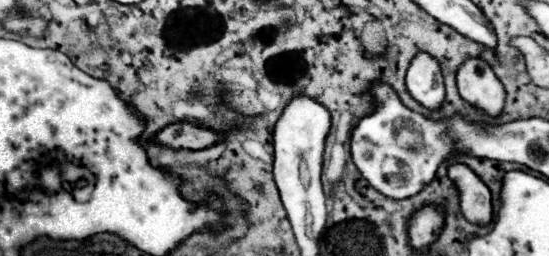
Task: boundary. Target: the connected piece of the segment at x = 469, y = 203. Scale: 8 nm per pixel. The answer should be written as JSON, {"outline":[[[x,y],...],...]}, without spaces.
{"outline":[[[451,164],[447,170],[447,176],[459,190],[463,216],[473,224],[487,226],[493,218],[491,190],[465,164]]]}

